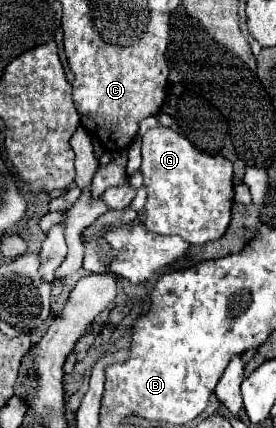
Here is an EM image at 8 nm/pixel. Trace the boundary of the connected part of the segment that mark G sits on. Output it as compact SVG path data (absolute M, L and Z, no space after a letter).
M156 126L142 136L144 188L148 192L144 204L142 226L162 236L180 236L188 244L206 244L222 238L230 226L234 206L232 162L196 150L184 136L170 126Z

